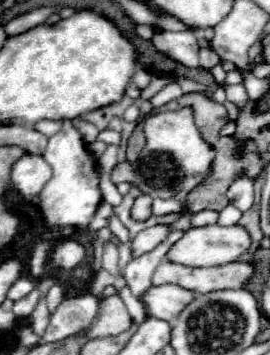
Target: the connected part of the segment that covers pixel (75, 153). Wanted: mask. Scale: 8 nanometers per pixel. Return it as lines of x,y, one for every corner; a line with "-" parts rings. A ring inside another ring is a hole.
70,119
62,121
62,129
48,139
42,157
52,167
52,179
40,193
40,211
44,221
48,225
90,225
98,205
102,203
100,171
86,141

